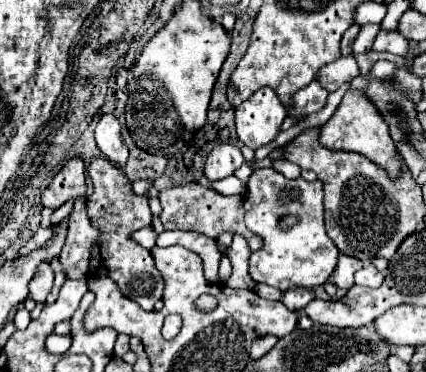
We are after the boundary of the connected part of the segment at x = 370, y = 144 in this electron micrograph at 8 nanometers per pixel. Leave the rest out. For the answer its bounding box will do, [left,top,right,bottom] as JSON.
[319,89,403,179]

